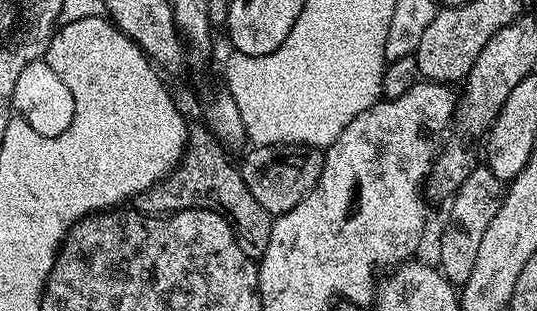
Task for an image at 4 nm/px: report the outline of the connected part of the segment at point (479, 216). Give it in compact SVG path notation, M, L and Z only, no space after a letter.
M486 167L472 168L471 173L461 183L461 187L450 198L451 210L447 213L447 222L443 225L443 234L439 237L438 268L444 277L456 287L461 287L473 275L473 267L477 264L477 250L481 248L481 238L485 235L485 227L493 223L497 211L503 202L505 183L493 175Z

